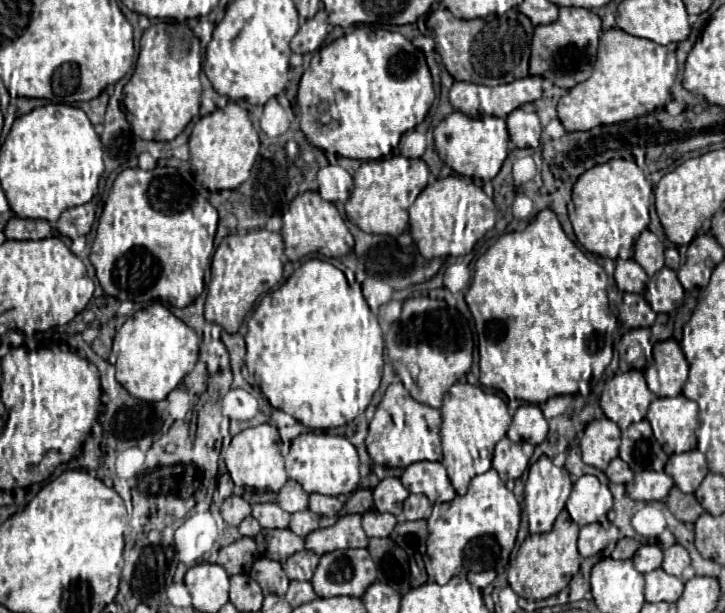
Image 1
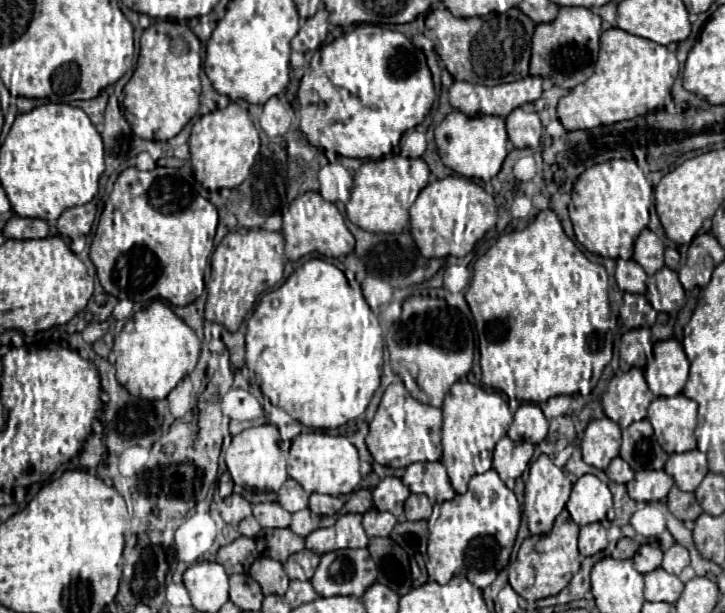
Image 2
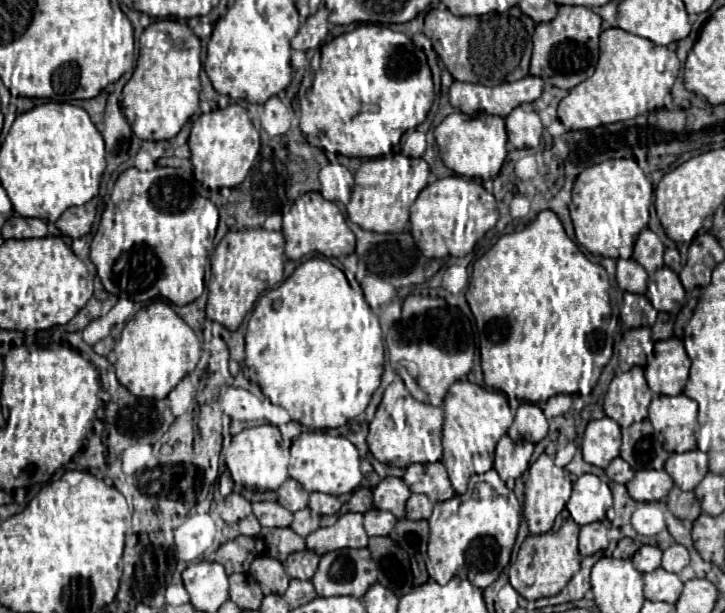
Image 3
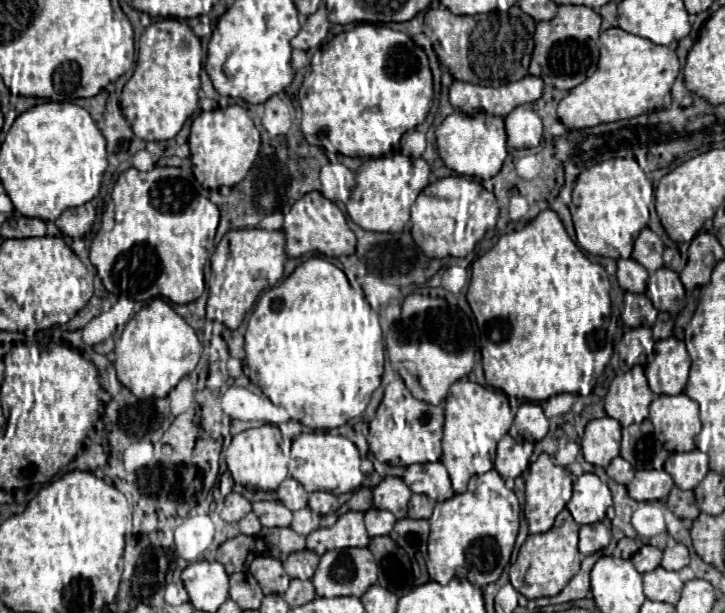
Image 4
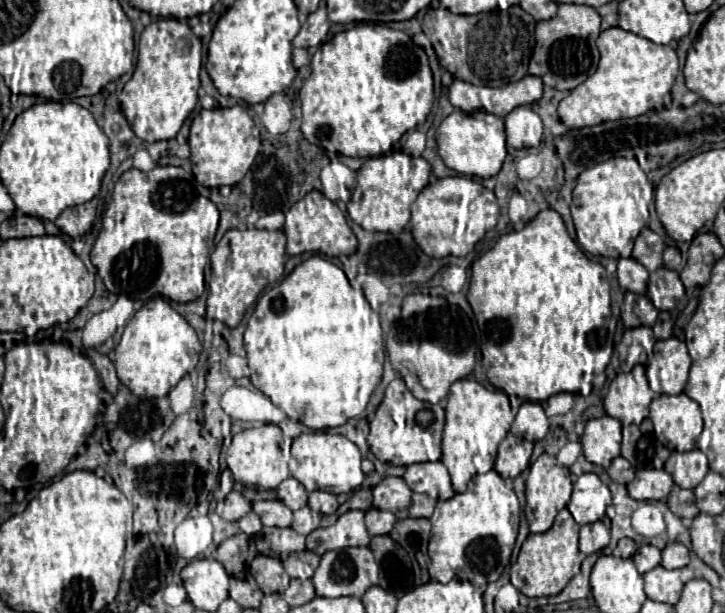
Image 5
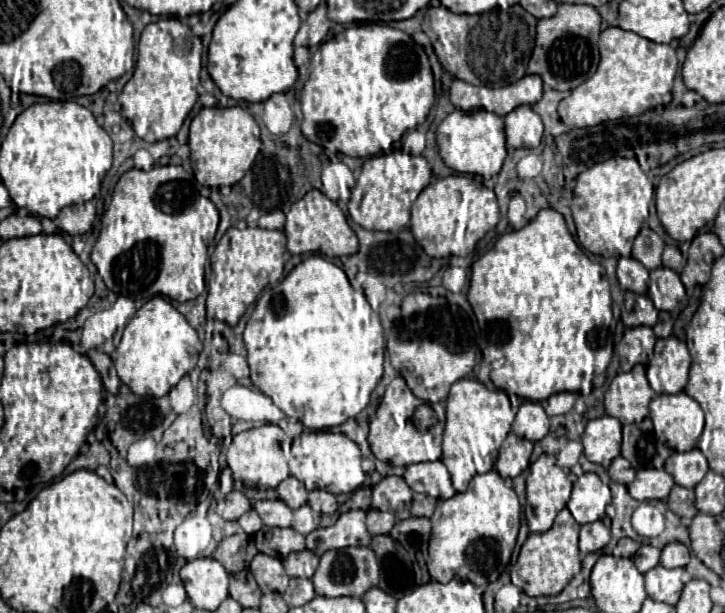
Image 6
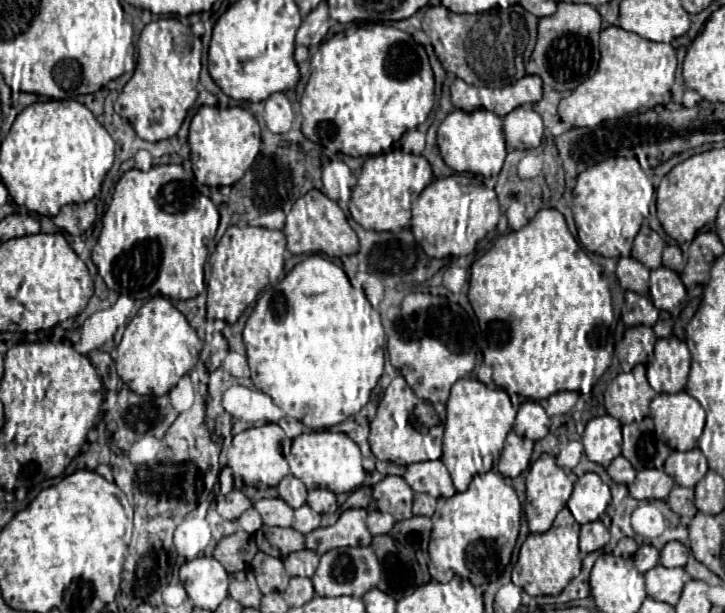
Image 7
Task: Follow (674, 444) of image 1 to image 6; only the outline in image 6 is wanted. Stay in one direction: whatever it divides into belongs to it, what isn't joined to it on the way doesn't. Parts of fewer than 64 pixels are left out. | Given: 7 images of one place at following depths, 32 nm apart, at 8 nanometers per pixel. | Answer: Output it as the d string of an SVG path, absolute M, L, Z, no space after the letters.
M686 392L658 394L650 402L650 418L654 432L668 448L686 452L696 448L704 428L704 412L700 404Z

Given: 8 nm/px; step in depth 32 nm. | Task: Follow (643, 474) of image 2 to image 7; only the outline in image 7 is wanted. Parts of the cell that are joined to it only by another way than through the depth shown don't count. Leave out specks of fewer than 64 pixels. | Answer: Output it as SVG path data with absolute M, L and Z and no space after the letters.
M646 468L636 474L636 480L628 486L628 490L636 500L666 500L672 486L674 480L664 470Z

